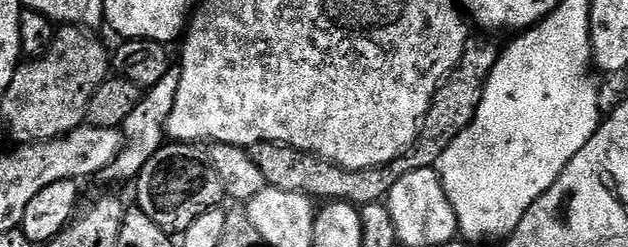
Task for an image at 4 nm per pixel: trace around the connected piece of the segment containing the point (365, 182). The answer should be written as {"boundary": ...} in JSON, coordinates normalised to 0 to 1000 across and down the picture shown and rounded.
{"boundary":[[[752,150],[742,170],[739,215],[723,283],[694,360],[685,413],[685,437],[672,478],[672,510],[666,522],[666,551],[643,623],[631,632],[610,676],[594,676],[578,692],[549,692],[506,628],[492,628],[462,591],[460,579],[409,579],[395,599],[401,652],[408,652],[414,700],[420,700],[425,749],[459,781],[492,789],[502,814],[537,814],[562,822],[575,846],[588,822],[605,822],[619,789],[624,749],[643,717],[643,700],[656,700],[662,684],[696,680],[701,636],[707,636],[707,603],[732,555],[737,522],[755,482],[758,441],[771,393],[771,360],[777,344],[777,312],[790,263],[796,219],[795,178],[787,178],[780,150],[761,158]]]}

